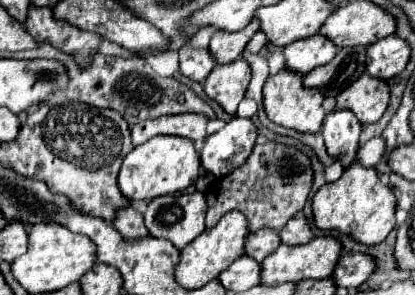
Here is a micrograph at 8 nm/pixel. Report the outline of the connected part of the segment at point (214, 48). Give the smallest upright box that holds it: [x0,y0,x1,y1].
[209,20,259,64]

